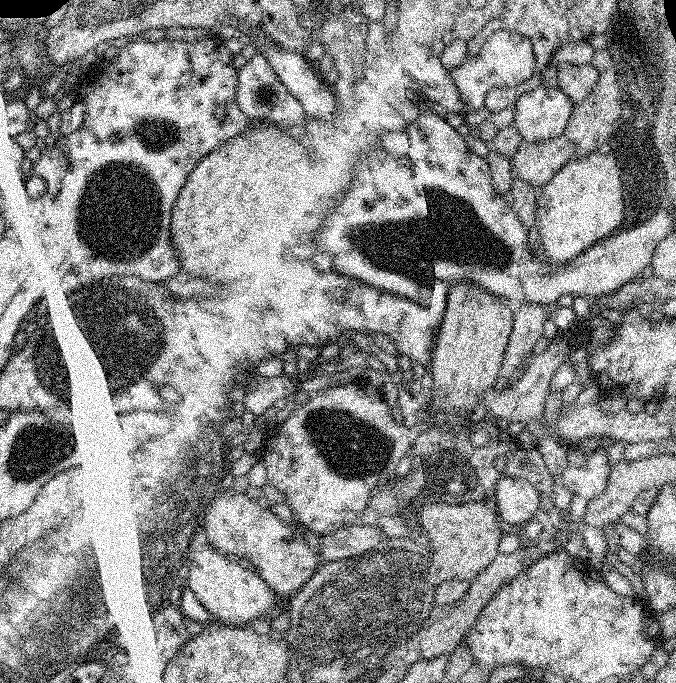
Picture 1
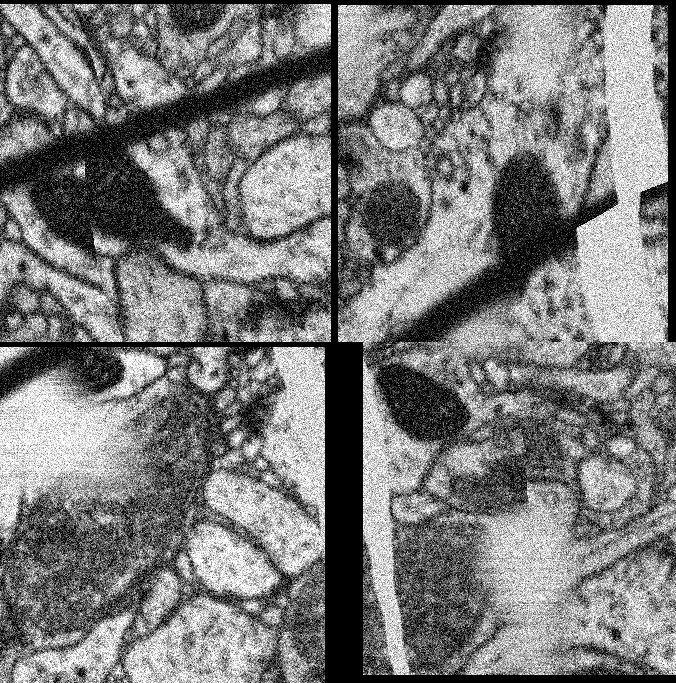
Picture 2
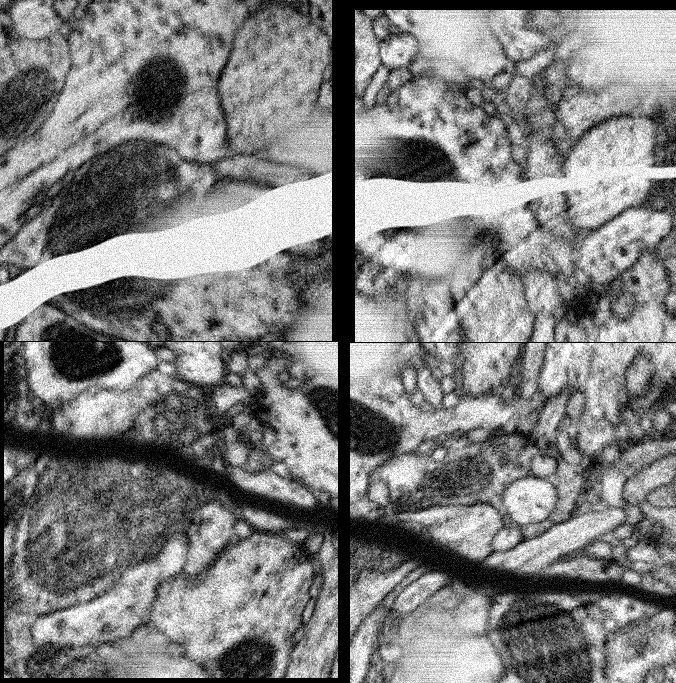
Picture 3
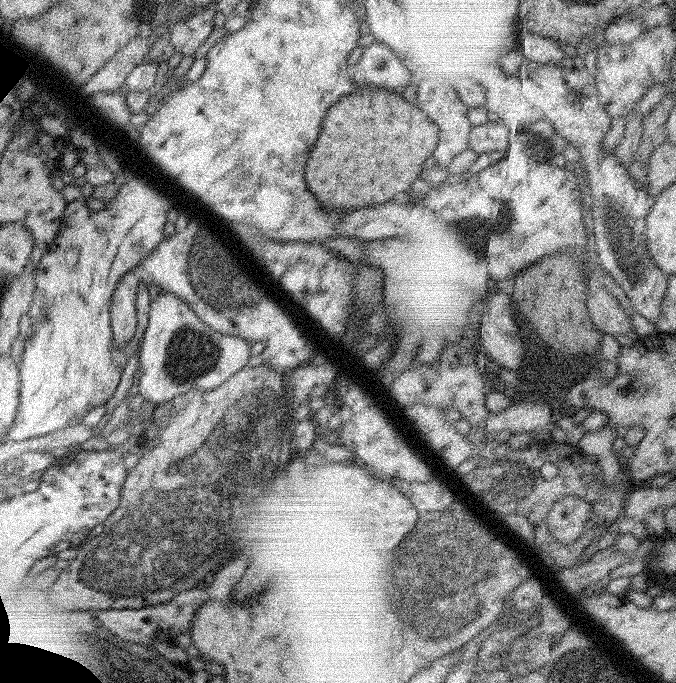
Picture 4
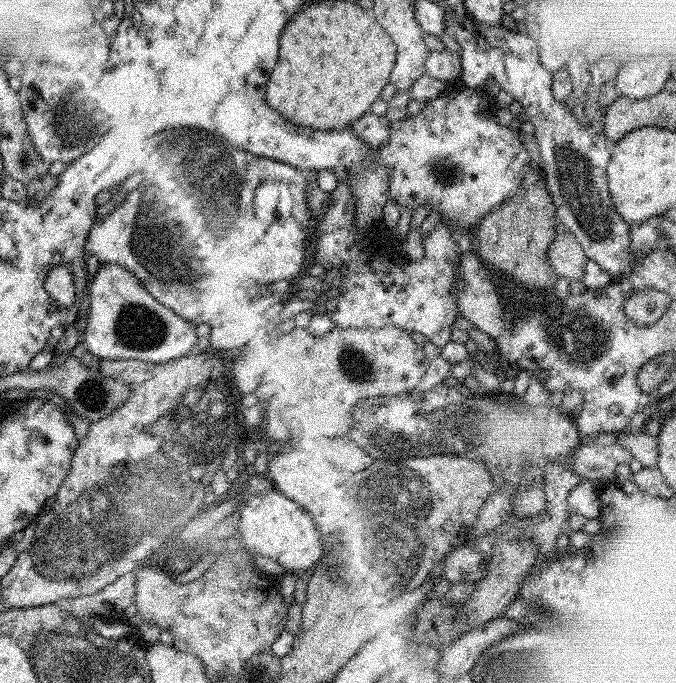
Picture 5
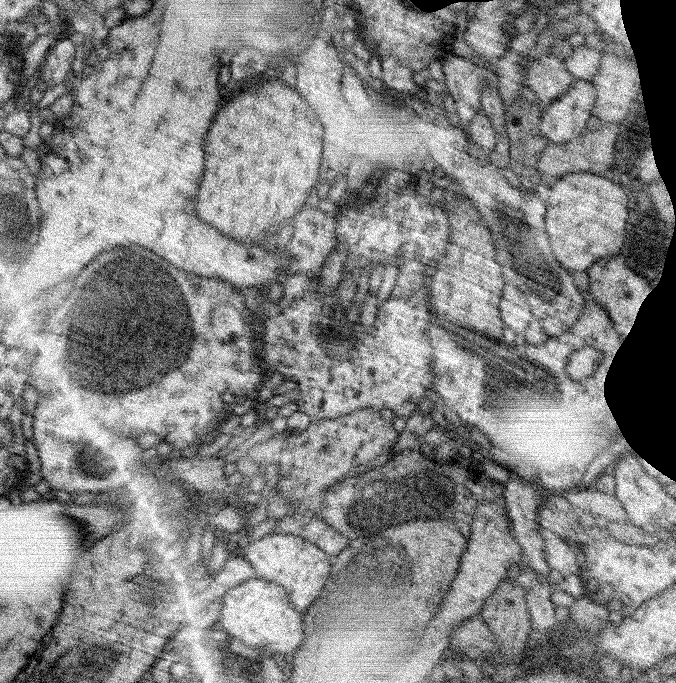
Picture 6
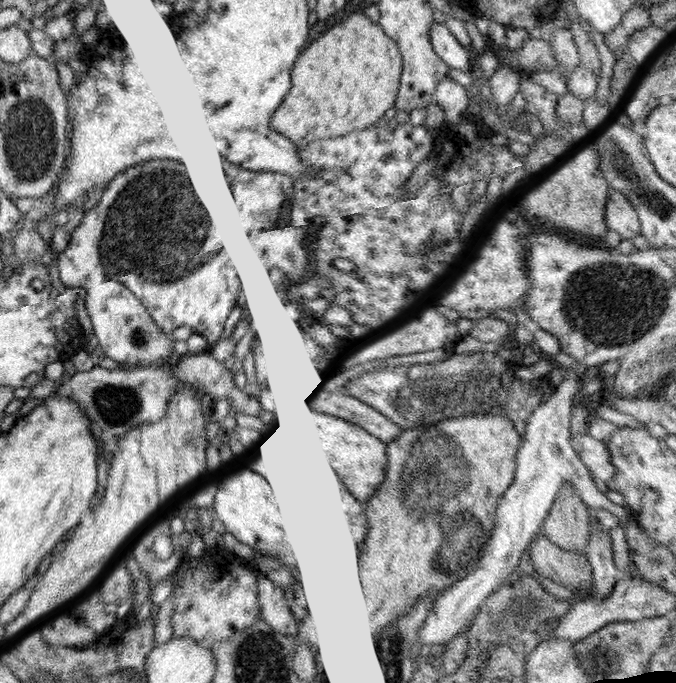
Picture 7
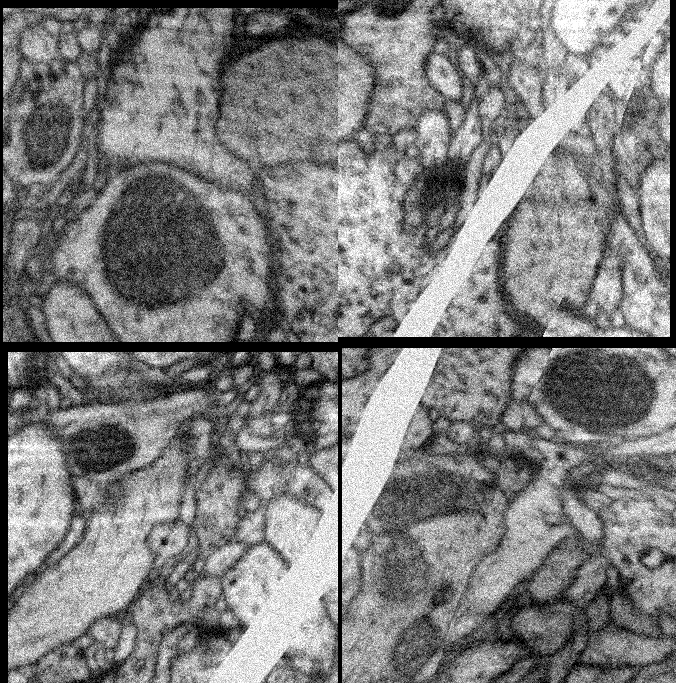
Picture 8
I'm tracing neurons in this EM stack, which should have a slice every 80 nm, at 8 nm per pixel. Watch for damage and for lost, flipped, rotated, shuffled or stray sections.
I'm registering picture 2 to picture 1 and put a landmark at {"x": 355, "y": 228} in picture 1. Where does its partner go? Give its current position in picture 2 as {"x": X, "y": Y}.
{"x": 49, "y": 187}

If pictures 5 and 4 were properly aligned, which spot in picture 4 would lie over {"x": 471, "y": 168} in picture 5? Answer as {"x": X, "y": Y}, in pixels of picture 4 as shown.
{"x": 513, "y": 212}

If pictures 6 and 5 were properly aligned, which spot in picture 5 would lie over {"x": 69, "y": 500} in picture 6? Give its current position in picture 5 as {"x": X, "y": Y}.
{"x": 107, "y": 362}

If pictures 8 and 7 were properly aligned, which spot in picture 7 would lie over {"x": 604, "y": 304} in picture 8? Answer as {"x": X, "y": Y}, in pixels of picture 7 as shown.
{"x": 622, "y": 225}

